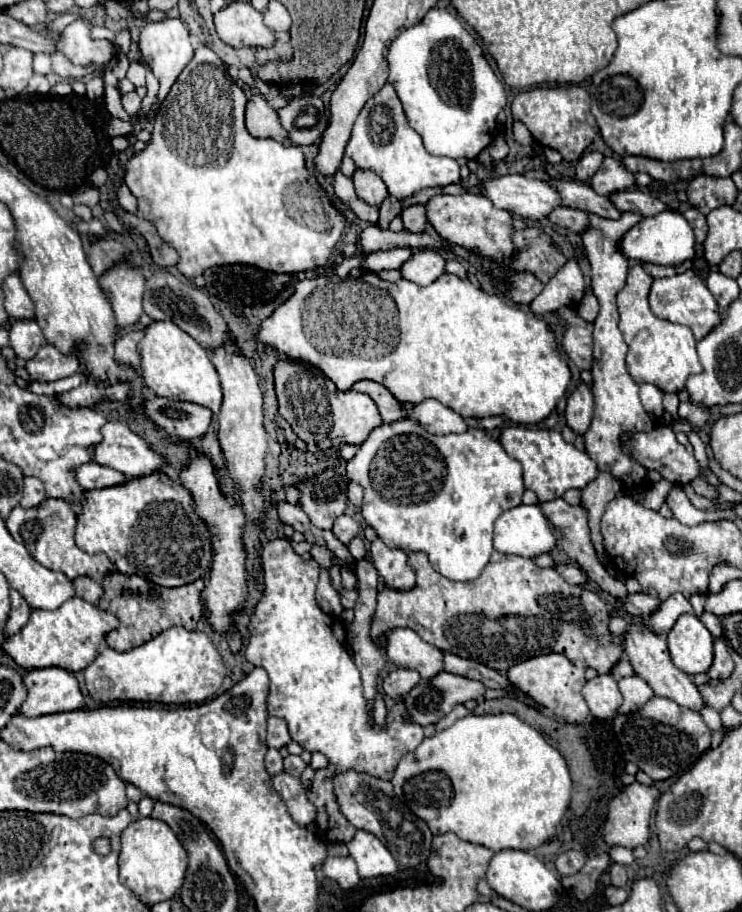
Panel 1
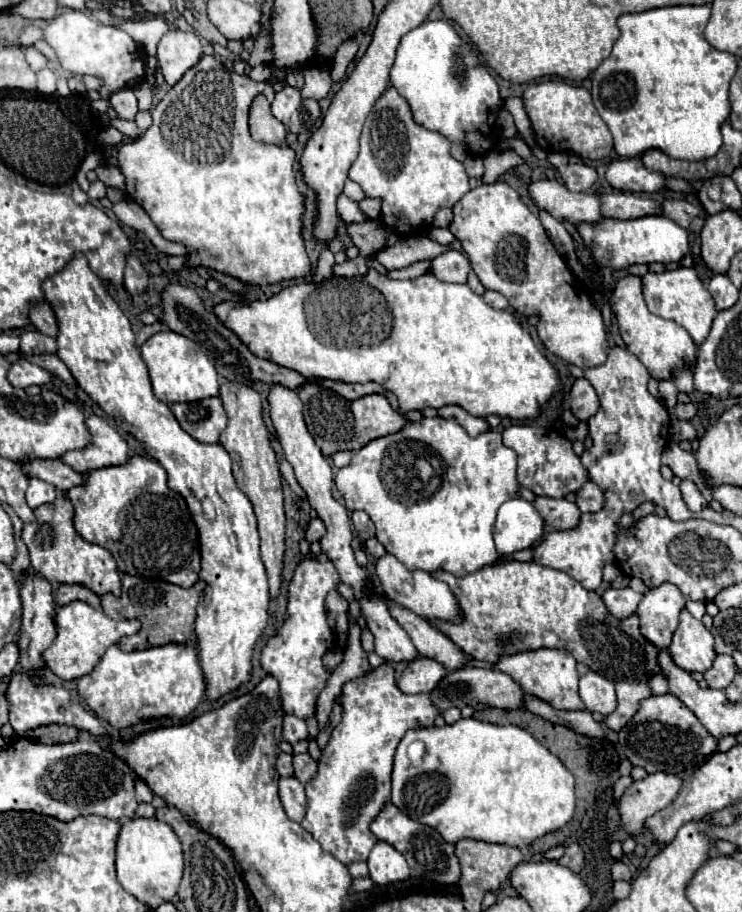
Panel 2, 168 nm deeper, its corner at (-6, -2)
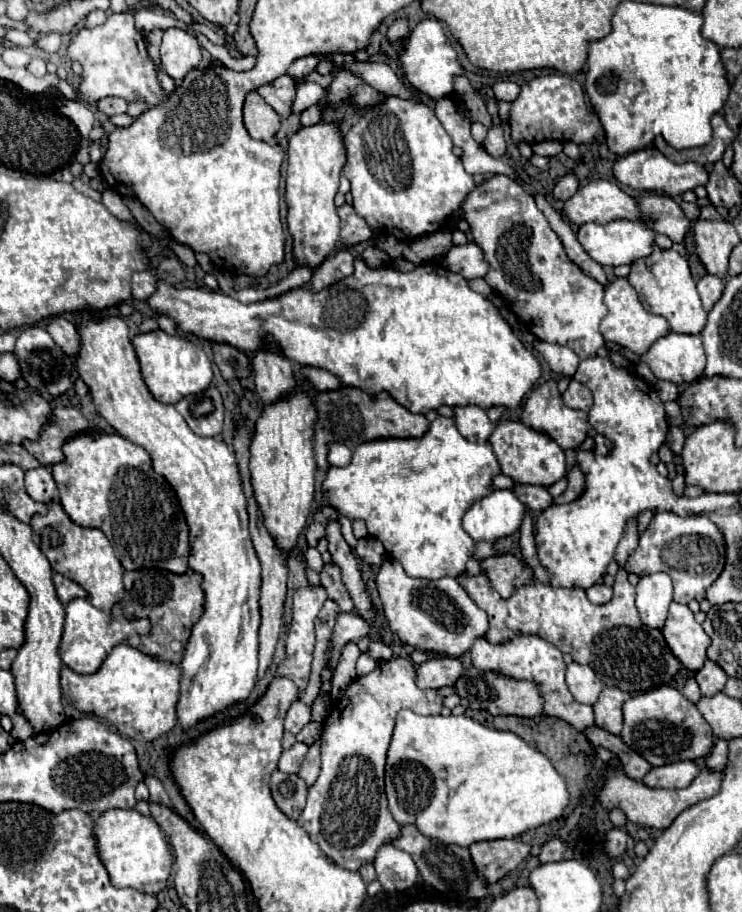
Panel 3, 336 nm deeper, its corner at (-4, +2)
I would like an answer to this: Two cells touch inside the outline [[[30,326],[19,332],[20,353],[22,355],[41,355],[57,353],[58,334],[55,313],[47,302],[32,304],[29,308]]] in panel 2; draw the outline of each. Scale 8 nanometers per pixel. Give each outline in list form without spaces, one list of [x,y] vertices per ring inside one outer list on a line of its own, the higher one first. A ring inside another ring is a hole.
[[[41,301],[32,304],[29,308],[29,320],[31,328],[39,330],[46,336],[57,336],[58,326],[55,313],[47,302]]]
[[[26,328],[19,332],[20,353],[22,355],[41,355],[41,353],[57,353],[56,337],[46,336],[34,328]]]

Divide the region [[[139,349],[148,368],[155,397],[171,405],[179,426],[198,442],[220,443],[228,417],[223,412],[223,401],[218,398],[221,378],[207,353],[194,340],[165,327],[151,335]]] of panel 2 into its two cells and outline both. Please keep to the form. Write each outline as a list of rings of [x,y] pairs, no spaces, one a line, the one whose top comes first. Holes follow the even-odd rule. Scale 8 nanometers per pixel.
[[[164,327],[151,335],[139,349],[148,368],[155,397],[161,402],[173,405],[219,396],[221,378],[207,353],[194,340]]]
[[[218,397],[197,402],[175,403],[171,411],[179,426],[198,442],[220,443],[220,435],[225,429],[228,417],[223,412],[223,401]]]

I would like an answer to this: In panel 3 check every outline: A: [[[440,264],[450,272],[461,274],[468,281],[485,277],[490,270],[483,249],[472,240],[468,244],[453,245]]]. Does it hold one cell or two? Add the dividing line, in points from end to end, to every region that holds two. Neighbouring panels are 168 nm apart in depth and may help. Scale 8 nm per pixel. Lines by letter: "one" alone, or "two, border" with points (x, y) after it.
A: one

